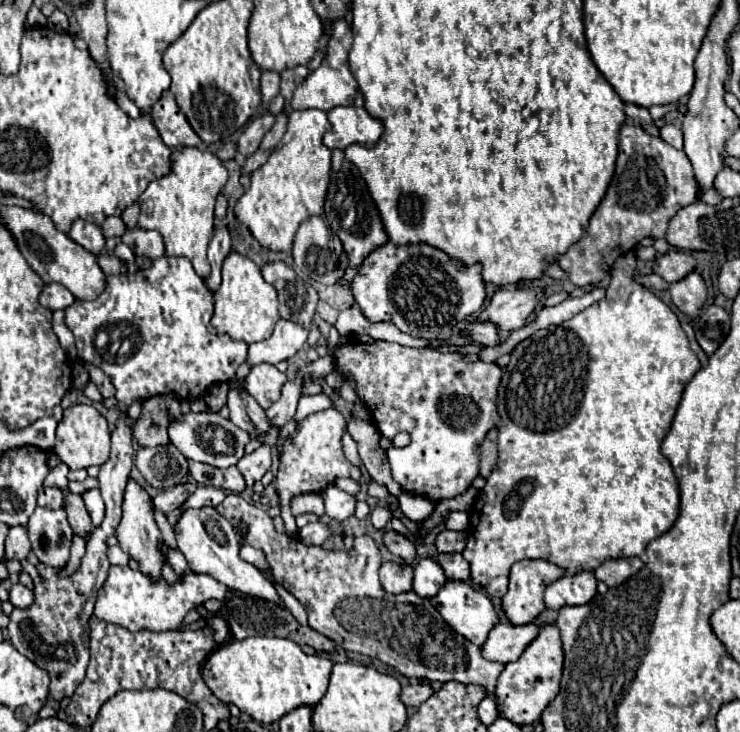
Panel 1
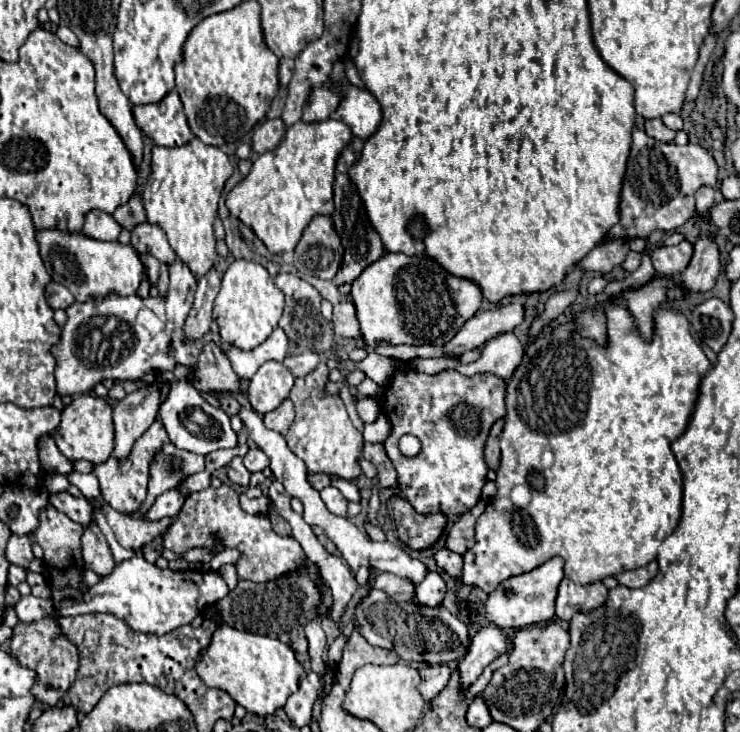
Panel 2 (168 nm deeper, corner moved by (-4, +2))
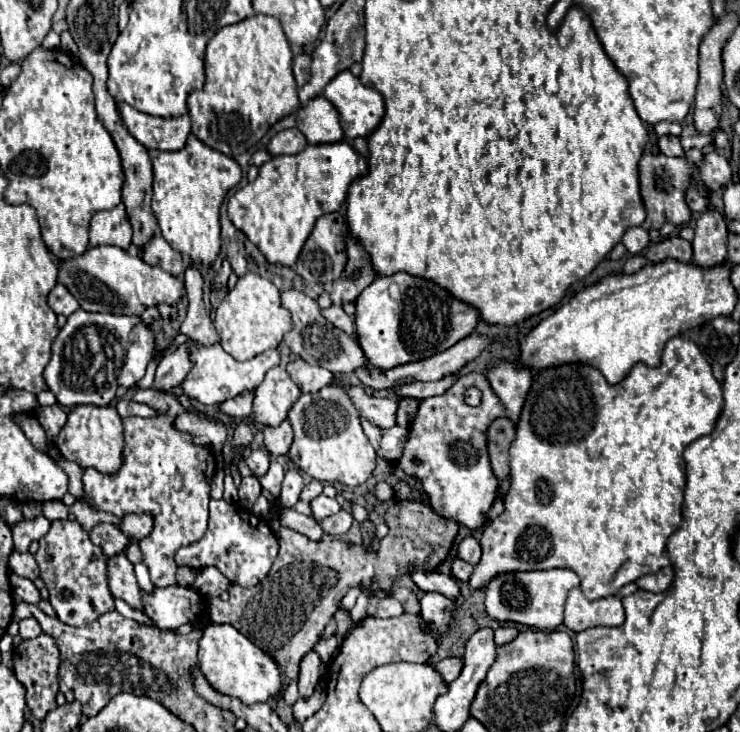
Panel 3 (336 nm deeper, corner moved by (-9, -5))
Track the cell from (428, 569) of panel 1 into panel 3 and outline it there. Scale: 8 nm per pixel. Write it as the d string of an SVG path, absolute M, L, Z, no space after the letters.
M424 593L424 597L420 599L422 611L420 617L424 619L424 629L430 635L438 635L444 629L448 629L450 619L452 619L452 609L454 609L454 601L440 595L440 593Z

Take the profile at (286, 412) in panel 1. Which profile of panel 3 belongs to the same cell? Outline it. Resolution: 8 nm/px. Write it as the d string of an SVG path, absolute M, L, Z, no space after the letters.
M284 419L280 425L276 427L270 427L266 425L262 429L264 433L264 443L266 443L266 449L272 453L272 455L286 455L290 445L292 445L292 425L288 419Z

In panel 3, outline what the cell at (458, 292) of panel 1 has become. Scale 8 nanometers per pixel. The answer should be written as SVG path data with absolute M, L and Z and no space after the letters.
M394 273L386 277L380 275L356 299L356 339L366 359L382 371L410 361L420 361L450 349L452 345L456 345L460 339L468 337L474 331L478 319L480 313L476 307L456 299L448 289L436 285L434 281L424 277L414 277L410 273Z

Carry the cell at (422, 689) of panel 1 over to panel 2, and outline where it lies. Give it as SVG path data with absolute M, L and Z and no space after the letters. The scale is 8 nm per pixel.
M433 664L421 670L421 684L419 692L427 702L431 702L449 682L451 678L451 668L447 664Z

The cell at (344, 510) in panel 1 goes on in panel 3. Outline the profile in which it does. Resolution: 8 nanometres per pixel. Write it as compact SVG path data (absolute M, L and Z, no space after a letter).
M320 495L314 501L310 501L310 507L312 507L312 515L318 521L322 521L324 517L330 517L330 515L334 515L334 513L338 513L342 509L342 505L340 505L338 499L330 499L326 495Z

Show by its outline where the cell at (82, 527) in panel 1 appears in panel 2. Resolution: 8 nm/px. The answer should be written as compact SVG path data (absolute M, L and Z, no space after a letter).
M95 524L91 528L85 528L83 534L83 560L85 568L93 570L99 576L109 576L115 568L111 548Z

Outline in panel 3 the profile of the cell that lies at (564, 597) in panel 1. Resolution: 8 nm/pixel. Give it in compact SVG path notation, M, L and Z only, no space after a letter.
M580 587L572 589L566 599L564 625L578 633L584 629L592 629L598 625L618 627L624 623L624 609L618 597L604 597L598 601L588 601Z

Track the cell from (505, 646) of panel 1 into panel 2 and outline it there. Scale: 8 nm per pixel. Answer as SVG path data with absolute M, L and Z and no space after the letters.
M489 624L479 628L479 632L471 638L467 654L459 660L459 684L461 690L469 688L483 672L483 668L493 662L501 652L511 650L511 638L505 630Z

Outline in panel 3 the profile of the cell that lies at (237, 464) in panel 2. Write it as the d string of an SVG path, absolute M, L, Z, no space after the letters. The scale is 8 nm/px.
M248 477L248 479L242 479L240 489L238 489L238 495L240 495L242 501L250 501L250 503L254 503L256 497L260 495L260 489L262 489L262 487L260 487L258 477Z

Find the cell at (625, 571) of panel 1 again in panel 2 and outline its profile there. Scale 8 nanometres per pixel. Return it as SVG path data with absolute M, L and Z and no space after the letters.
M653 562L651 566L643 566L631 572L621 572L619 576L615 576L623 586L629 588L643 588L645 584L649 584L653 578L657 576L657 562Z

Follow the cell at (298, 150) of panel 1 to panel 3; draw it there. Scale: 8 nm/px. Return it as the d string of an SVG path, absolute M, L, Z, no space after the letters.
M346 139L320 145L308 143L296 155L280 155L264 163L258 177L228 199L228 217L270 263L294 267L316 219L340 211L348 185L366 169L366 159Z

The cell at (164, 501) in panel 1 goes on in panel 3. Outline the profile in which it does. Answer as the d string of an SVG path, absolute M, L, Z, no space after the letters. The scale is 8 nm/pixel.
M132 513L132 515L124 515L124 519L120 523L120 529L122 529L122 533L126 537L144 539L152 531L152 523L154 523L152 515L148 515L148 513L142 513L142 515Z

